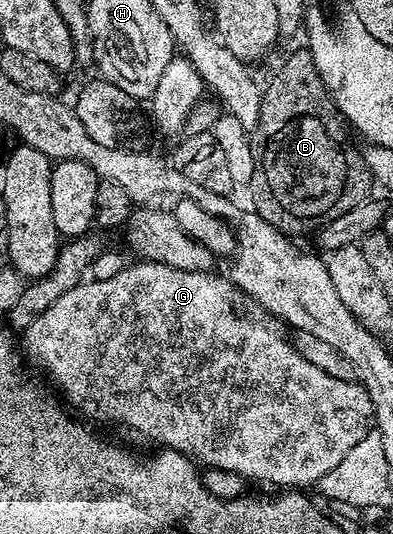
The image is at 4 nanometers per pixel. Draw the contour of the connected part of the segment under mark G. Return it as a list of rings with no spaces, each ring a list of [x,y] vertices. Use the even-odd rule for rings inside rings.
[[[151,261],[135,262],[136,263],[129,262],[114,277],[110,277],[110,281],[98,281],[97,279],[82,281],[77,287],[70,289],[70,293],[64,293],[62,297],[58,297],[58,301],[54,301],[54,305],[50,305],[50,309],[46,309],[46,313],[42,313],[42,317],[38,317],[38,321],[34,321],[34,325],[30,325],[22,333],[22,351],[26,356],[27,362],[32,365],[37,363],[37,365],[41,367],[39,370],[46,376],[47,382],[59,392],[63,402],[67,404],[73,412],[81,411],[81,413],[76,413],[79,413],[81,416],[89,415],[89,417],[84,416],[89,420],[105,419],[108,423],[125,423],[126,426],[133,427],[138,434],[145,435],[146,438],[153,439],[154,442],[160,443],[156,445],[159,445],[161,448],[169,451],[181,451],[181,453],[187,455],[189,459],[195,461],[197,464],[203,465],[203,463],[205,463],[203,465],[205,468],[229,471],[230,473],[240,476],[240,478],[245,481],[257,479],[260,483],[273,483],[276,489],[308,489],[304,487],[310,486],[311,483],[312,486],[319,484],[320,479],[326,477],[326,473],[330,473],[330,469],[334,469],[334,465],[338,465],[338,461],[342,461],[342,457],[346,457],[346,453],[350,453],[350,449],[354,449],[354,445],[358,445],[358,441],[362,441],[362,437],[366,437],[373,430],[374,412],[372,410],[372,401],[365,387],[356,381],[338,381],[336,377],[330,377],[330,373],[322,373],[322,369],[310,365],[310,361],[306,361],[306,357],[302,357],[302,353],[298,353],[295,342],[293,342],[289,336],[287,339],[287,337],[280,332],[281,324],[277,322],[277,320],[269,317],[265,312],[259,309],[253,309],[244,292],[239,291],[239,289],[232,284],[231,279],[225,277],[223,274],[220,274],[220,276],[216,275],[217,273],[209,273],[207,271],[183,271],[182,269],[174,269],[165,263],[153,263]]]

